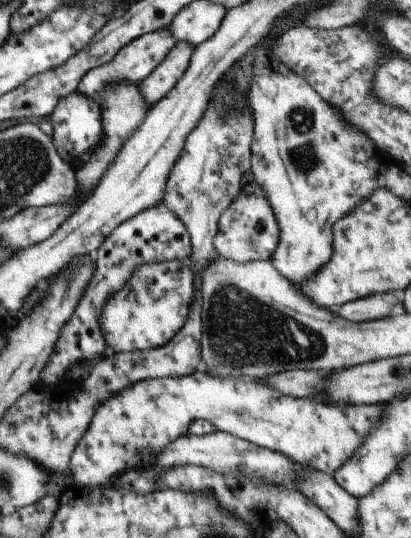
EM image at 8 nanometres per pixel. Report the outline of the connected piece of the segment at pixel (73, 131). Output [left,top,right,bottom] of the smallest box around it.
[47,91,101,161]

